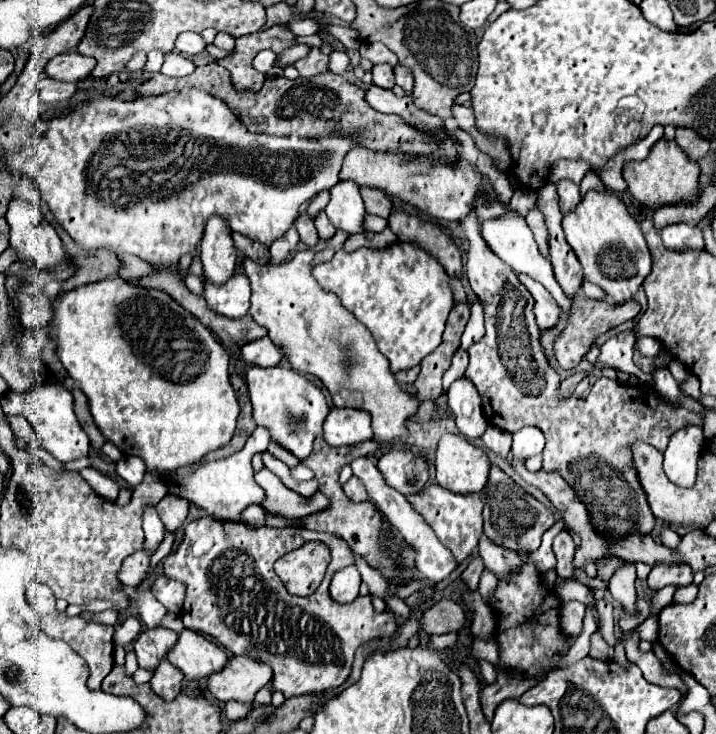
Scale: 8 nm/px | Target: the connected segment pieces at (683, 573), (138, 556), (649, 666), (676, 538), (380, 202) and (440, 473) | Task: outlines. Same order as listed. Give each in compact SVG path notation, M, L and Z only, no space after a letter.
M685 564L681 566L653 566L647 584L651 590L661 590L663 586L687 586L693 582L693 572Z
M143 550L127 556L127 560L123 560L119 580L129 586L139 586L151 566L151 556L153 556L151 552L143 552Z
M629 632L629 640L625 640L625 648L627 648L627 660L633 660L641 672L645 674L645 678L653 684L659 684L659 686L669 686L669 688L677 688L681 690L681 694L685 694L687 686L683 684L683 680L679 678L679 674L675 672L667 672L663 668L663 664L657 660L655 654L651 652L639 652L637 648L639 644L639 638L637 636L631 636Z
M665 528L663 534L661 534L661 542L663 542L667 548L677 548L679 542L681 542L681 536L679 536L675 530Z
M361 188L361 196L367 204L367 214L377 214L389 218L391 214L391 200L383 190L377 188Z
M443 434L435 456L435 478L451 492L481 492L489 480L491 462L481 448L475 448L463 436Z

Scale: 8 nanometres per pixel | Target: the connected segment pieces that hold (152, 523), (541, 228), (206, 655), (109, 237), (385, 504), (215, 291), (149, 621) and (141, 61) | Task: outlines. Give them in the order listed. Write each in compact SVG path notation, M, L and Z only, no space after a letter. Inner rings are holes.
M151 504L143 510L143 530L145 530L145 550L157 550L163 540L163 522L157 514L157 508Z
M535 206L535 208L531 208L531 212L529 212L525 218L527 218L529 228L531 228L533 234L535 234L535 242L537 242L537 246L539 246L541 254L547 256L549 244L547 244L547 228L545 228L545 218L543 218L543 214L541 214L541 212L537 210L537 206Z
M185 628L177 644L169 650L167 660L177 666L187 680L201 680L219 672L229 662L229 656L215 642Z
M185 88L185 90L167 92L163 96L145 96L145 98L135 98L135 100L119 100L113 96L99 94L97 98L83 102L81 106L71 108L71 112L49 118L45 124L47 124L47 132L41 138L27 136L21 150L3 152L1 162L13 174L27 176L35 182L35 186L39 188L43 200L49 204L57 222L67 230L67 234L83 250L93 252L99 248L107 248L115 254L133 254L133 256L147 260L149 264L153 264L157 268L169 268L169 270L173 270L177 266L177 262L183 254L195 252L195 248L203 236L203 228L211 216L221 216L233 232L241 232L243 236L269 246L273 240L283 236L293 226L293 220L297 218L303 202L307 202L309 198L313 198L321 190L333 188L339 182L339 170L341 170L343 156L345 156L345 152L349 152L353 148L351 140L343 138L343 136L329 136L329 138L321 138L321 140L311 140L311 138L299 138L299 136L267 136L267 134L249 132L247 128L243 128L243 124L239 124L239 118L231 112L231 108L227 108L227 102L219 100L217 96L209 96L209 92L203 92L197 88ZM89 162L93 162L91 190L89 190L89 180L87 180Z
M361 456L361 458L355 458L351 462L351 468L353 468L353 474L359 476L367 488L367 494L369 494L369 500L383 512L383 516L389 520L389 524L399 532L399 536L403 540L407 540L415 550L417 550L417 570L423 578L431 580L431 582L441 582L445 578L449 578L455 570L457 570L457 560L451 556L451 552L437 540L435 532L431 530L431 526L423 520L423 516L419 516L419 512L415 512L415 508L411 508L411 504L407 504L405 496L395 492L395 488L391 488L389 484L385 484L383 480L383 474L379 472L377 464L367 458L367 456Z
M235 274L229 282L215 286L205 280L205 300L209 308L227 318L243 318L249 312L251 284L245 274Z
M129 588L127 594L131 596L133 602L137 602L141 622L147 628L159 626L161 618L167 614L167 608L163 608L163 604L159 604L159 600L155 600L155 596L151 592L143 592L141 588Z
M137 52L137 54L127 62L125 70L127 70L127 72L139 72L139 70L145 66L145 62L147 62L147 54L145 54L145 52Z

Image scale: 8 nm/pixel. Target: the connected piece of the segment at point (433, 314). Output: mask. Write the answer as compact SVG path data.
M395 242L375 250L337 250L333 260L313 268L313 276L325 290L335 292L341 304L371 330L379 350L391 364L391 372L419 364L441 344L445 320L453 306L453 292L447 284L445 268L423 248L411 242Z

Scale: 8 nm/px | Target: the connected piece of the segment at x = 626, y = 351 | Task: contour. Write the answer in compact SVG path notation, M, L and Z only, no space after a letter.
M621 332L621 334L609 338L601 346L601 354L599 354L597 364L601 364L601 366L617 366L619 370L636 377L640 383L653 385L652 374L642 372L633 363L634 346L635 334L633 332Z

